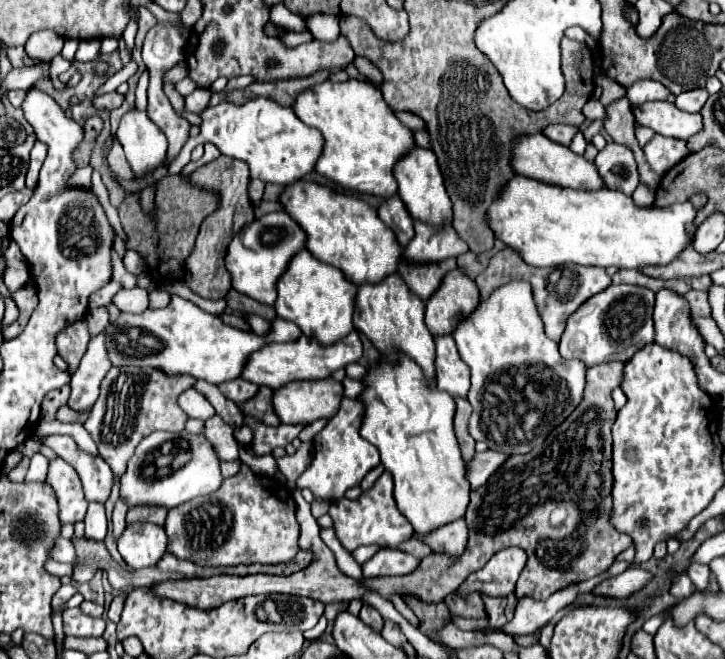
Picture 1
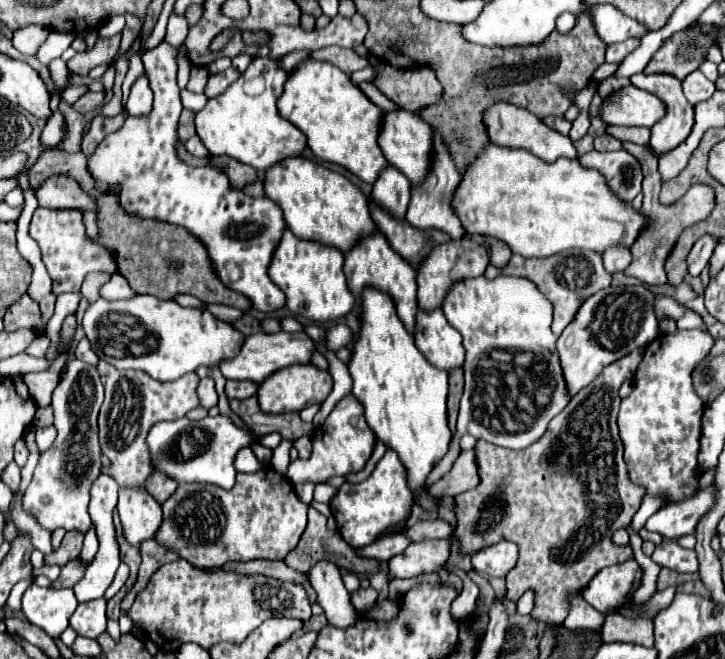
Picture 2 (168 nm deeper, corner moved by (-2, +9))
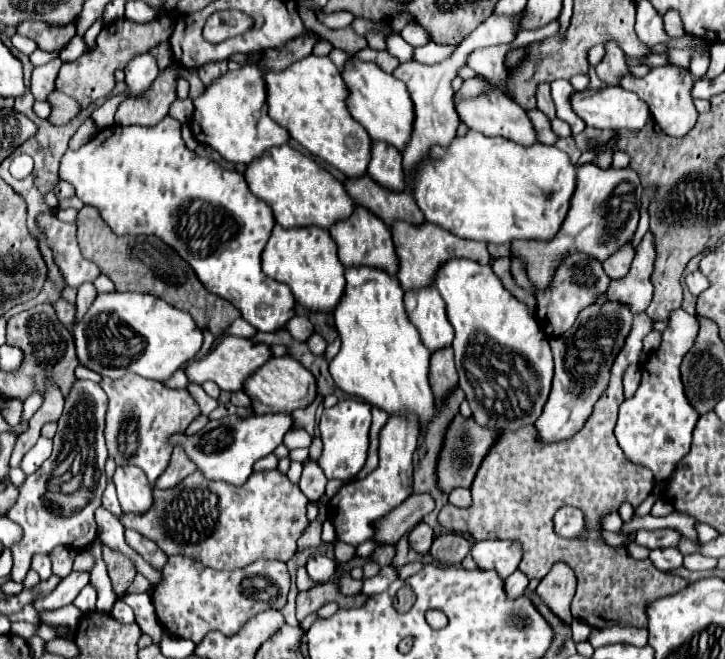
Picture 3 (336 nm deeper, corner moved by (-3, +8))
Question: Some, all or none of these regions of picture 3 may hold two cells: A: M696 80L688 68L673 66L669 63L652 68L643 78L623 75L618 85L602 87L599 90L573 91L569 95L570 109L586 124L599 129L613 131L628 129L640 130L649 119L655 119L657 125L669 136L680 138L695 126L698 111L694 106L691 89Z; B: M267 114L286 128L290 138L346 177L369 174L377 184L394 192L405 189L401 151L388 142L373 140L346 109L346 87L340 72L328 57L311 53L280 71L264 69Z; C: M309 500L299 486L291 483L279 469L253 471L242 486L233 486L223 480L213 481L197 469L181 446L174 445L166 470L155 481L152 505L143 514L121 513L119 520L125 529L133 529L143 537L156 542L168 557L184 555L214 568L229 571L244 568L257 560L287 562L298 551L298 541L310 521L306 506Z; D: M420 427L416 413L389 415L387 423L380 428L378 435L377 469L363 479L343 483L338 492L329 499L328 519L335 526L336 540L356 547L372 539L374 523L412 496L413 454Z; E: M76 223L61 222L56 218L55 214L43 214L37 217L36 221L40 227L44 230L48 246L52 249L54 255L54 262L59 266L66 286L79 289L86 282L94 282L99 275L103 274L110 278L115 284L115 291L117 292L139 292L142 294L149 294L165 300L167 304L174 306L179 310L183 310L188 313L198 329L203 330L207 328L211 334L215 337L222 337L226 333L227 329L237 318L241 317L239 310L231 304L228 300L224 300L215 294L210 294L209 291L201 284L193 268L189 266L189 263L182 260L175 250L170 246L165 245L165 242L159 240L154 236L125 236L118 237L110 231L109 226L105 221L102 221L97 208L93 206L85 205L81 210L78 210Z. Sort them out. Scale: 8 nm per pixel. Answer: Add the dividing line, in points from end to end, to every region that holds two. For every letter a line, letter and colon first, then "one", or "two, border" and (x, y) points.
A: two, border (618, 85), (632, 91), (646, 105), (652, 118)
B: two, border (371, 138), (369, 155), (366, 172)
C: two, border (197, 469), (189, 473), (173, 487), (165, 489), (154, 487)
D: one
E: two, border (76, 223), (75, 236), (79, 250), (97, 266), (101, 273)

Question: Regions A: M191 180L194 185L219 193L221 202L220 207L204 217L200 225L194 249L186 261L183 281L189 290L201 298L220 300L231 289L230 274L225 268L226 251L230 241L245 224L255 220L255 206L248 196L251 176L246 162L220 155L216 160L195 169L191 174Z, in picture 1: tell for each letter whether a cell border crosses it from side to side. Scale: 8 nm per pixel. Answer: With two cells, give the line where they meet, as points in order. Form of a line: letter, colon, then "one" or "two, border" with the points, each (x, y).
A: one

